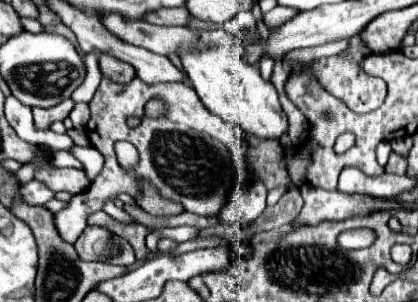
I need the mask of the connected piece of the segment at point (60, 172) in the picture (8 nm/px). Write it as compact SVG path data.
M45 163L37 173L35 179L47 183L53 191L71 191L71 193L81 193L89 187L89 179L81 169L53 169L49 163Z

